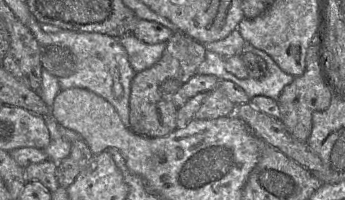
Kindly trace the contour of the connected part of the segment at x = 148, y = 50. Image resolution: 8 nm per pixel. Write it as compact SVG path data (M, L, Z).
M132 34L117 39L125 48L130 65L136 73L156 64L162 57L166 47L166 42L148 44L140 41Z

